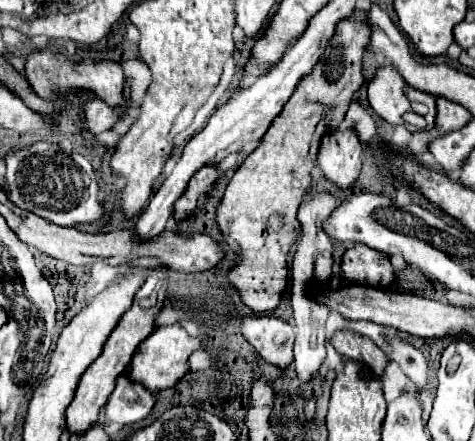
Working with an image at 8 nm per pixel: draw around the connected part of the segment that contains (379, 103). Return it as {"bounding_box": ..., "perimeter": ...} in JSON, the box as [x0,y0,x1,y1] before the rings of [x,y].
{"bounding_box":[369,67,435,133],"perimeter":[[[381,67],[377,69],[375,77],[369,81],[369,105],[391,125],[403,125],[411,133],[417,133],[419,129],[409,125],[403,115],[413,111],[411,103],[419,101],[429,107],[425,121],[429,127],[435,123],[435,97],[421,93],[413,87],[409,87],[401,75],[393,67]]]}

